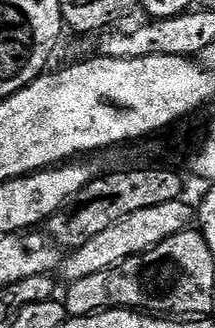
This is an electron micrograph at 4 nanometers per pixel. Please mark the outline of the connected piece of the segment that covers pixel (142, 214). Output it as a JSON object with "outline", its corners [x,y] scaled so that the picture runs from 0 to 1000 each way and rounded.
{"outline":[[[814,607],[772,625],[716,625],[716,637],[642,637],[642,649],[605,649],[586,665],[558,668],[540,680],[516,680],[493,698],[474,698],[474,710],[456,710],[437,723],[419,723],[377,753],[321,762],[316,777],[293,780],[288,814],[298,802],[302,854],[377,851],[381,845],[419,845],[419,832],[474,832],[474,820],[498,814],[535,814],[544,802],[563,802],[572,790],[600,790],[628,777],[665,777],[674,765],[693,765],[702,753],[735,750],[753,735],[772,735],[791,723],[809,723],[833,704],[879,701],[884,677],[902,668],[902,643],[856,622],[856,613]]]}

